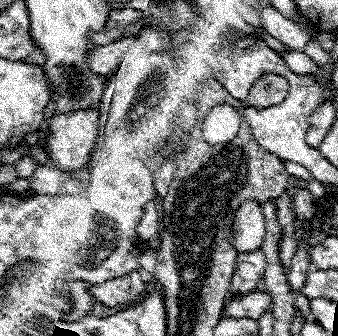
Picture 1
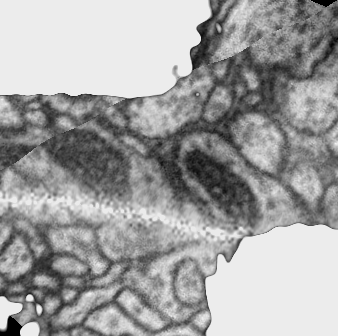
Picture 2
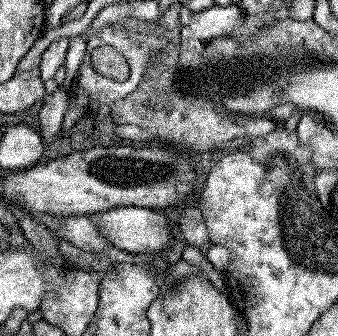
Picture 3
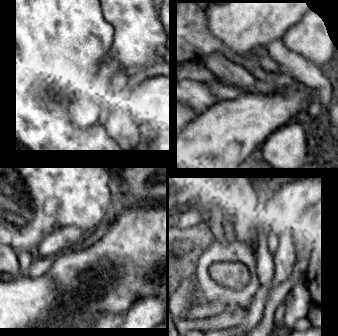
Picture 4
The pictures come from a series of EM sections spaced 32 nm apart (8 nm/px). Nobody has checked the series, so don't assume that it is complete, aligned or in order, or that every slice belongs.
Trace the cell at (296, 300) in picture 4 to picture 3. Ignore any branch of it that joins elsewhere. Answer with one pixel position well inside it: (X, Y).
(63, 6)

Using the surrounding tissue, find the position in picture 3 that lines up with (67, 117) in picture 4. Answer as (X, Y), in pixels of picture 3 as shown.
(237, 261)

